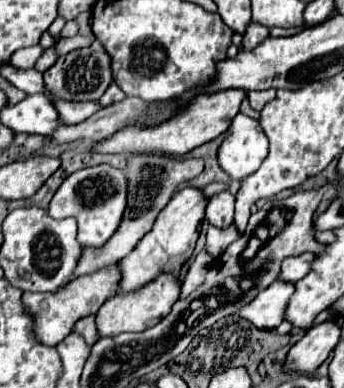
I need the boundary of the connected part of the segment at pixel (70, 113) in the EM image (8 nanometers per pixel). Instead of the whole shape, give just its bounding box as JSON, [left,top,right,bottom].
[53,98,99,124]

